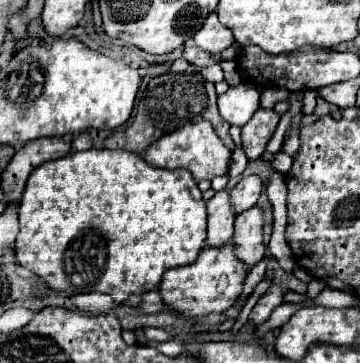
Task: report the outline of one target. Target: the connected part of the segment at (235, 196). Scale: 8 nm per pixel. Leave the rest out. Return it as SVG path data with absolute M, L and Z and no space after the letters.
M258 174L244 176L232 188L232 208L234 208L234 212L240 214L240 210L246 210L248 206L254 206L258 202L262 190L264 190L264 182Z

